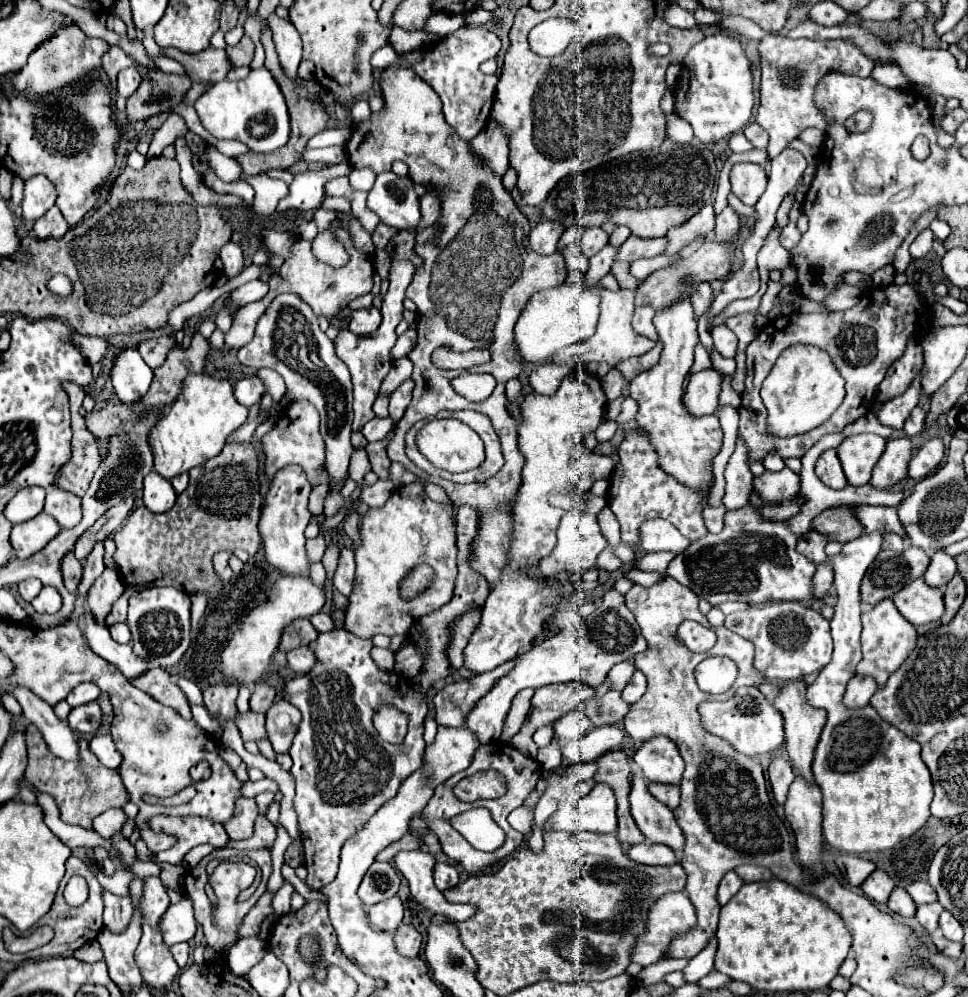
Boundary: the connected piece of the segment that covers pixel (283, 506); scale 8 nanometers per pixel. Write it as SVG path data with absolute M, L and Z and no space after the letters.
M298 465L284 467L278 471L278 475L272 479L272 485L266 493L266 505L262 509L262 517L258 523L264 551L266 551L266 561L286 573L286 575L308 575L310 561L306 557L306 547L300 547L306 543L304 529L310 523L310 511L308 511L308 495L310 495L310 483L304 475L304 471Z

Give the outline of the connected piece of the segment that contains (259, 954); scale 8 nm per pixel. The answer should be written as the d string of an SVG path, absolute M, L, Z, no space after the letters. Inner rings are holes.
M246 937L246 939L240 939L232 949L228 949L224 953L226 957L226 963L230 965L232 973L234 975L246 975L268 951L268 945L256 937Z

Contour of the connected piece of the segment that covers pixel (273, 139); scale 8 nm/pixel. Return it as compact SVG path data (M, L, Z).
M264 67L251 69L250 75L240 81L220 81L206 89L194 103L198 117L202 119L202 125L208 129L208 133L216 139L236 139L246 143L252 151L256 153L270 153L276 151L278 147L284 147L290 137L290 117L288 117L288 107L282 97L282 91L272 77L272 73Z

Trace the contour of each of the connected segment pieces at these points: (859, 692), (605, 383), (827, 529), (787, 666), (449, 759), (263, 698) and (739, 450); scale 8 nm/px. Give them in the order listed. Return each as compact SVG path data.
M852 677L848 687L846 687L846 693L842 697L842 703L848 707L848 709L860 709L864 705L870 703L870 697L876 693L876 681L870 679L870 677Z
M612 369L608 371L604 377L602 377L602 387L606 391L606 397L612 401L612 399L618 399L622 395L622 389L624 389L624 381L622 381L622 375L620 371Z
M832 507L822 511L818 517L814 517L812 529L824 535L828 541L838 543L848 543L862 535L862 525L854 517L854 511L846 507Z
M806 601L768 603L760 607L754 605L754 607L748 607L746 611L728 615L724 625L730 631L754 643L756 647L754 667L762 669L762 673L768 677L766 679L768 683L800 681L806 675L822 671L832 657L830 623Z
M438 725L436 743L426 749L426 773L430 777L432 789L458 771L464 771L478 747L480 741L470 729Z
M258 681L250 697L250 709L256 713L266 713L274 703L274 697L276 697L276 691L266 681Z
M736 439L736 449L726 465L724 477L726 477L726 495L724 495L724 505L728 511L740 509L748 503L748 491L752 487L752 479L754 475L750 473L748 467L748 447L744 445L742 439Z

